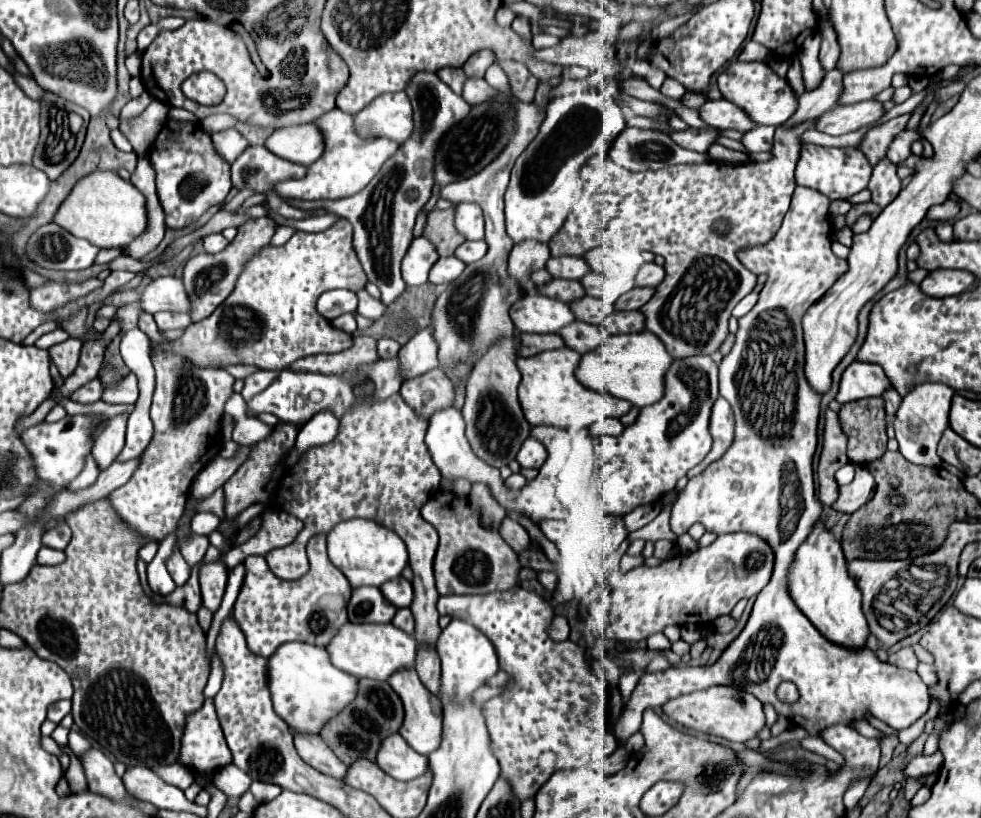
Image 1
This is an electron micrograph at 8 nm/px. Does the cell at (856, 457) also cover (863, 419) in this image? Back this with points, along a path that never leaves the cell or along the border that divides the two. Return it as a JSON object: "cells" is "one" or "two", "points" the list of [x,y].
{"cells":"one","points":[[858,454]]}

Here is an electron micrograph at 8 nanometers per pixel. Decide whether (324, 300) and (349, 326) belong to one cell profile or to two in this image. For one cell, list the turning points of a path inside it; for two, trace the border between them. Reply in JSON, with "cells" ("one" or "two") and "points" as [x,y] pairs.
{"cells":"two","points":[[330,322],[333,321],[333,319],[336,319],[338,316],[344,315],[345,313],[356,313]]}

